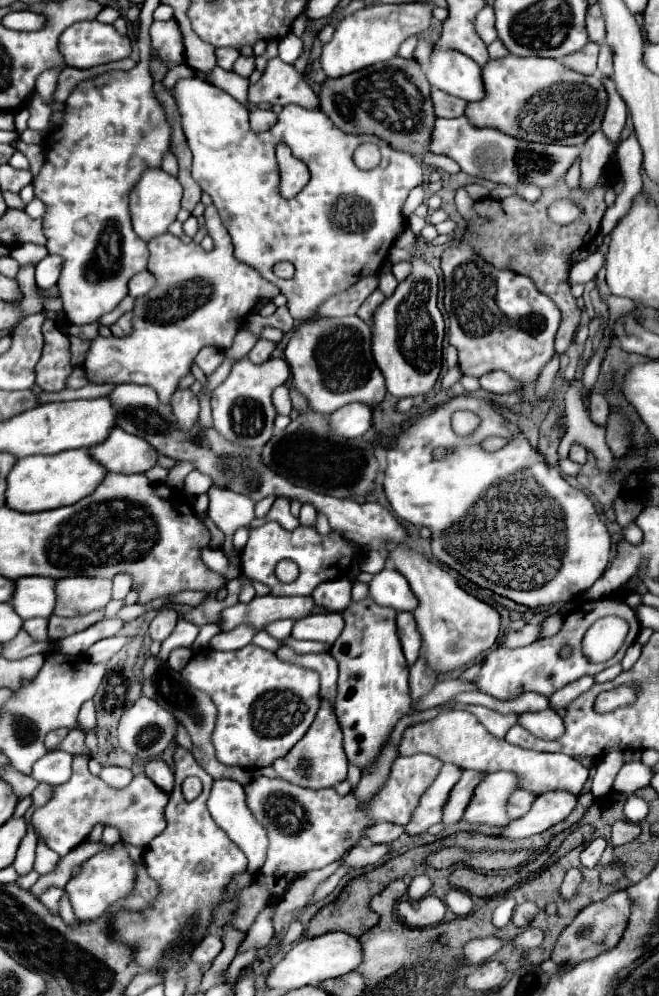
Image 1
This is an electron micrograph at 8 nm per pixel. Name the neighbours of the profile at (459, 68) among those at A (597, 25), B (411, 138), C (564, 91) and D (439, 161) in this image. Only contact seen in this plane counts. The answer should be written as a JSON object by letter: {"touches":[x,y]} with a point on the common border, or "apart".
{"A":"apart","B":{"touches":[427,78]},"C":{"touches":[483,86]},"D":"apart"}

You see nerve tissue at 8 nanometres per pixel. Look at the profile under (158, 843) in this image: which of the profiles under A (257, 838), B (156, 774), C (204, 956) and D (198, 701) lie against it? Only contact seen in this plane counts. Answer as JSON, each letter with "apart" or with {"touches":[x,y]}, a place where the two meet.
{"A":{"touches":[230,839]},"B":{"touches":[174,781]},"C":{"touches":[196,944]},"D":{"touches":[200,765]}}

